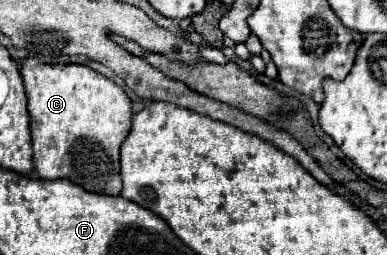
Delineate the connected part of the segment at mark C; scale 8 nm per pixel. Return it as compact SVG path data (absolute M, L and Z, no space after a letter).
M30 57L22 61L22 79L28 95L28 111L32 119L32 145L34 145L34 169L40 179L56 181L68 179L86 191L102 195L120 195L120 147L130 133L132 125L132 101L120 85L92 71L86 65L46 65Z

